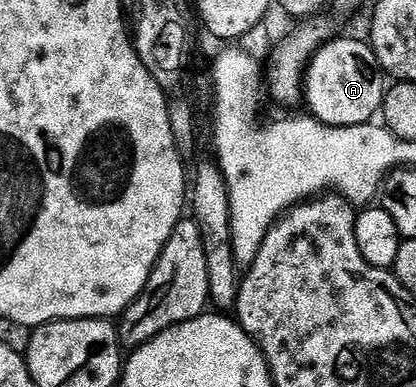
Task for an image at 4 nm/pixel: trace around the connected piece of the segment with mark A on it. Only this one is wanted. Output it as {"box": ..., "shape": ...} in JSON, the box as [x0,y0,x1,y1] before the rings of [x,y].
{"box":[303,39,387,127],"shape":[[[337,39],[326,42],[309,63],[303,84],[303,99],[309,102],[308,114],[332,127],[350,127],[370,122],[382,110],[387,76],[382,71],[368,42]]]}

